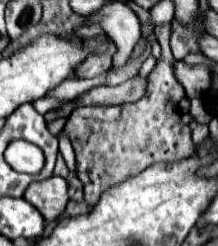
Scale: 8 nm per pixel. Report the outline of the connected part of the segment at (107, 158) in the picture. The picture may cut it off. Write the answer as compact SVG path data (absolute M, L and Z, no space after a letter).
M159 24L155 28L155 34L161 44L161 58L147 78L145 96L133 104L75 108L63 128L75 148L77 178L83 182L85 202L89 208L105 190L131 176L137 176L145 168L159 162L189 158L195 152L191 128L181 124L181 114L175 106L181 98L185 98L185 88L175 76L175 58L169 48L171 24Z

